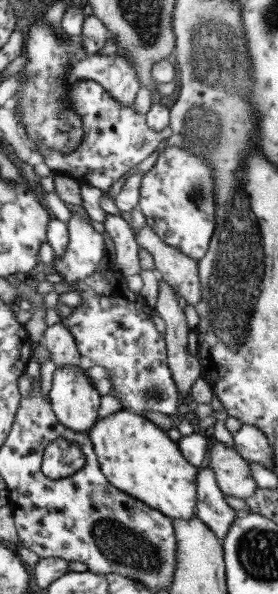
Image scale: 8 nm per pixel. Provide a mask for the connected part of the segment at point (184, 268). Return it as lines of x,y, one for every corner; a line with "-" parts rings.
150,223
137,230
136,240
141,248
151,253
160,279
167,281
190,305
195,307
201,303
203,284
199,276
199,259
169,245

